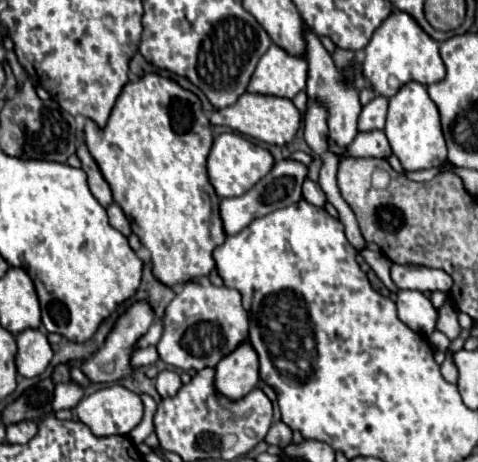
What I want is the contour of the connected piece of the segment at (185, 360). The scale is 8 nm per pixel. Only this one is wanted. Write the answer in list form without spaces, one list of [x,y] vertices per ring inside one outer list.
[[[186,283],[178,289],[174,301],[164,313],[164,337],[160,337],[156,349],[164,363],[180,367],[184,371],[200,371],[204,367],[216,367],[216,363],[234,351],[234,347],[248,339],[248,319],[242,307],[242,295],[230,287],[214,287],[212,283]]]

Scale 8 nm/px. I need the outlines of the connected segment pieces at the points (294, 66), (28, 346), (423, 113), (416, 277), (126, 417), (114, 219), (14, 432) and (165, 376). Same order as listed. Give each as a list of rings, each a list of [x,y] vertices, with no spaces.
[[[272,45],[258,61],[248,91],[292,99],[306,89],[308,61],[302,55],[290,55],[286,49]]]
[[[26,329],[18,333],[16,343],[18,343],[16,369],[22,377],[40,375],[52,361],[54,355],[52,347],[40,329]]]
[[[412,81],[404,85],[394,97],[390,97],[384,133],[388,137],[392,153],[400,159],[406,171],[432,169],[432,167],[440,167],[446,161],[446,143],[440,129],[438,109],[434,107],[432,99],[428,97],[426,85],[422,83]]]
[[[392,263],[390,277],[398,289],[414,289],[422,293],[432,293],[432,291],[448,293],[452,287],[452,279],[446,271],[422,265]]]
[[[112,385],[84,397],[76,415],[96,437],[128,435],[142,419],[142,399],[122,385]]]
[[[110,203],[110,207],[106,207],[106,211],[108,211],[108,217],[110,217],[110,225],[114,229],[118,229],[124,237],[128,237],[130,235],[130,223],[128,223],[124,211],[116,203]]]
[[[22,421],[16,425],[8,425],[8,443],[28,443],[36,433],[38,433],[38,425],[34,421]]]
[[[162,371],[158,375],[158,381],[156,381],[156,389],[158,389],[160,397],[174,395],[180,389],[180,385],[182,385],[182,381],[180,381],[180,375],[176,371]]]

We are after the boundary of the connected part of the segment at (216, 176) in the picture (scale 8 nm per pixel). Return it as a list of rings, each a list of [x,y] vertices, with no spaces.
[[[222,133],[214,139],[212,151],[208,155],[208,177],[216,189],[218,197],[238,197],[254,187],[274,165],[274,157],[268,149],[258,147],[238,133]]]

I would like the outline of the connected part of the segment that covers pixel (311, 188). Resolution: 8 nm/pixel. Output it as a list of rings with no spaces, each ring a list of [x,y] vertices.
[[[306,181],[304,183],[304,187],[302,187],[302,195],[304,195],[304,199],[308,201],[308,203],[312,203],[314,207],[324,207],[326,205],[326,195],[324,195],[324,191],[320,189],[320,185],[318,183],[314,183],[314,181]]]

